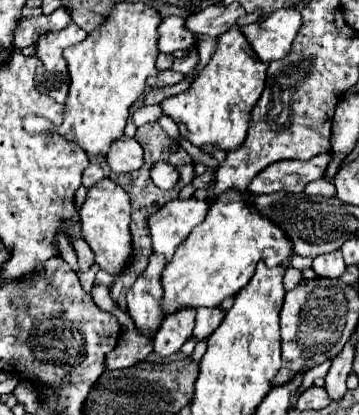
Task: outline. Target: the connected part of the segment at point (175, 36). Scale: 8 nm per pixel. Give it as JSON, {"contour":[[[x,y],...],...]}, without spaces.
{"contour":[[[180,16],[164,18],[162,24],[158,26],[158,32],[160,32],[158,48],[164,54],[172,54],[176,50],[188,50],[194,46],[194,34],[186,28],[184,18]]]}

